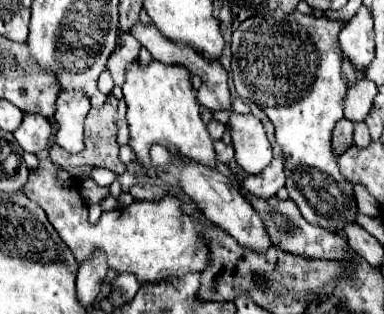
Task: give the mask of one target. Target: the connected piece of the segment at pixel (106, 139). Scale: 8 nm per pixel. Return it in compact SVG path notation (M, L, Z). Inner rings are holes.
M113 93L107 95L107 101L101 109L95 109L91 107L89 115L85 117L85 149L81 153L67 153L65 149L61 149L59 145L51 145L49 147L49 155L51 155L51 161L63 169L69 169L69 167L83 167L83 165L95 165L95 167L105 167L105 169L111 169L113 173L121 175L125 173L125 165L121 163L119 159L119 143L117 143L117 121L115 121L115 115L117 115L117 99Z

